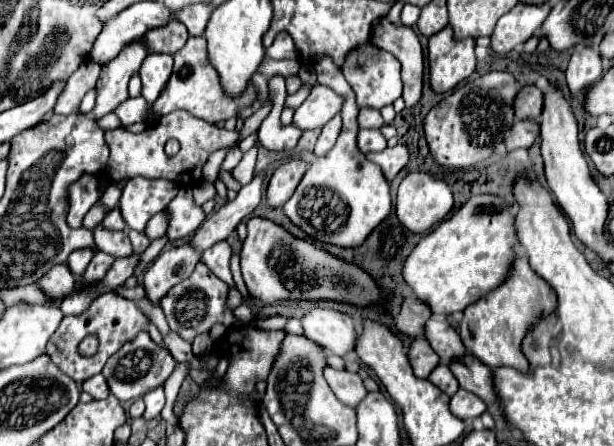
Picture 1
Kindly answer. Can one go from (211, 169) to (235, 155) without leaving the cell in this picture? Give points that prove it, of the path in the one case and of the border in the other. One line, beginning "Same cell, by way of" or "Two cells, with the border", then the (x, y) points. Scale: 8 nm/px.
Two cells, with the border (219, 174), (221, 163), (223, 163), (223, 161), (225, 160), (225, 157), (227, 156), (227, 153), (232, 149), (232, 146)

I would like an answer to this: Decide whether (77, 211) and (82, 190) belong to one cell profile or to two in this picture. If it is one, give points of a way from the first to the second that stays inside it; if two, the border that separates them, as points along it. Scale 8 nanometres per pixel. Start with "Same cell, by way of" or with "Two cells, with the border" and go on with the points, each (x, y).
Same cell, by way of (78, 194)

